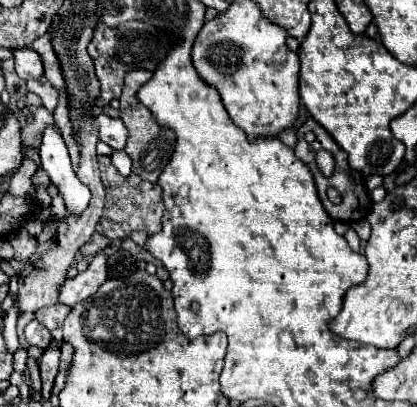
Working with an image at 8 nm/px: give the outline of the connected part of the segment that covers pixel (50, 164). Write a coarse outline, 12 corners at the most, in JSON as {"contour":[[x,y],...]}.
{"contour":[[54,125],[44,129],[40,161],[68,213],[88,207],[90,191],[72,171]]}

